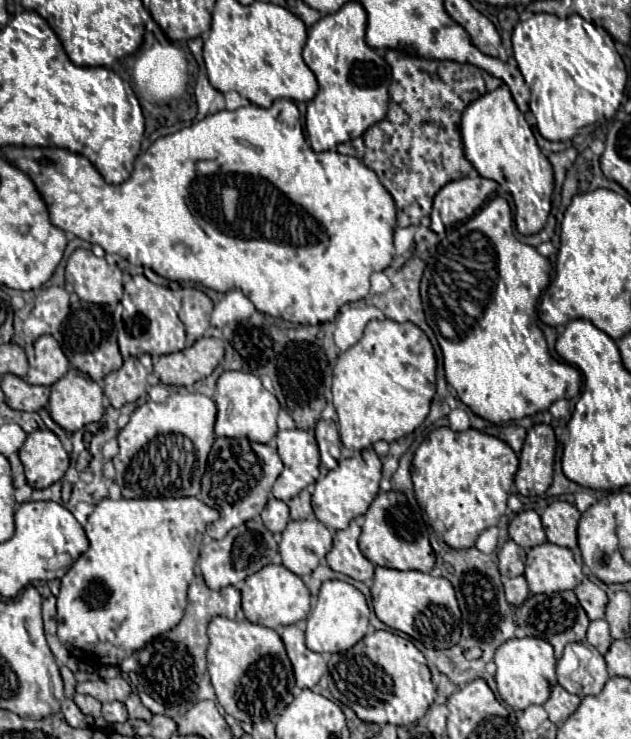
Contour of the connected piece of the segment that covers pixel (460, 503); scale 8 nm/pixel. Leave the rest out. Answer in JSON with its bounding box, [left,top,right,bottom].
[412,428,518,548]

